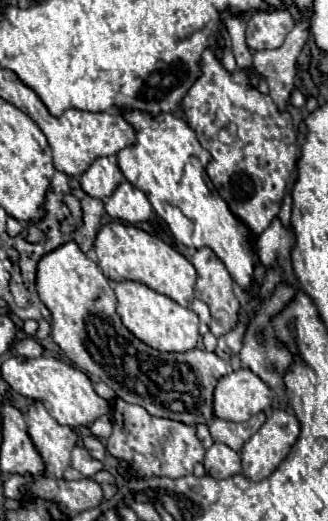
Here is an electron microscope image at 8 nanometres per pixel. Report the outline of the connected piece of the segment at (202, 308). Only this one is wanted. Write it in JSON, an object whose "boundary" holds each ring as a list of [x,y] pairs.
{"boundary":[[[194,301],[192,307],[190,307],[198,317],[200,317],[200,335],[206,335],[208,333],[208,323],[210,323],[210,311],[208,311],[208,305],[204,301]]]}

